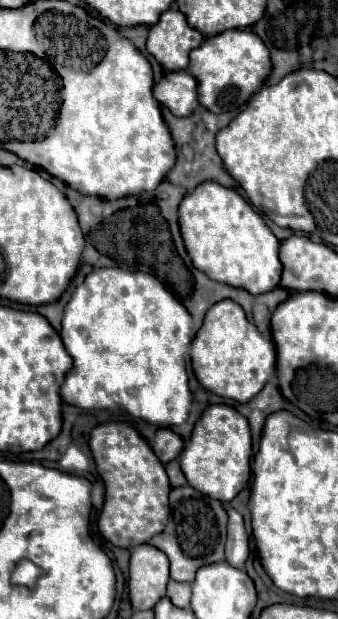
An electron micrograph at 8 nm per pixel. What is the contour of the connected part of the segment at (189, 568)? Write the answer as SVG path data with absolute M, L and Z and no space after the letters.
M181 485L171 489L169 495L171 501L171 521L165 525L165 531L155 535L151 539L151 545L161 549L169 561L171 561L171 579L193 583L195 571L201 565L223 561L223 547L225 547L225 525L227 525L227 513L221 505L221 501L211 499L191 485Z

